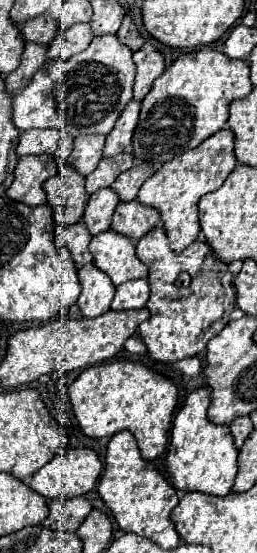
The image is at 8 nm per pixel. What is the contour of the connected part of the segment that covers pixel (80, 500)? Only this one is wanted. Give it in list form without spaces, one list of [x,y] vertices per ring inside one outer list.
[[[85,497],[55,499],[48,507],[49,515],[41,525],[53,531],[77,531],[91,511],[91,503]]]

